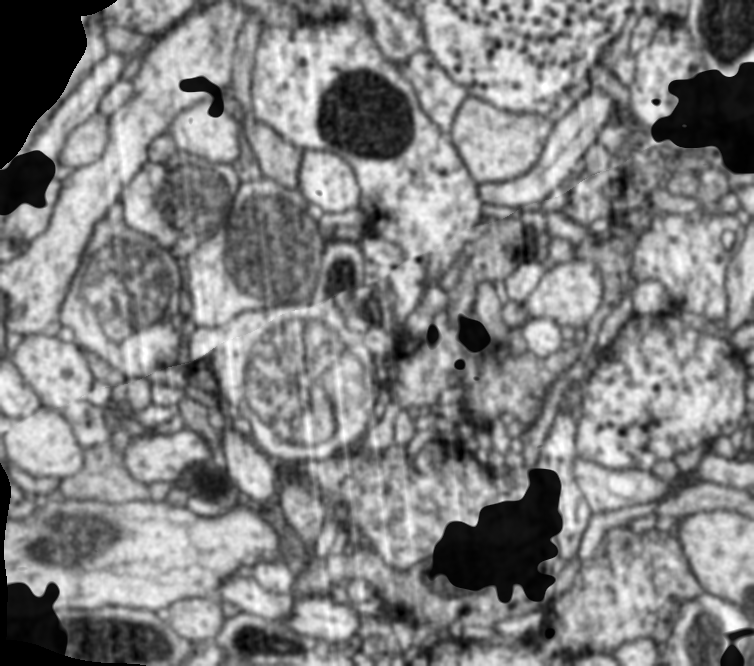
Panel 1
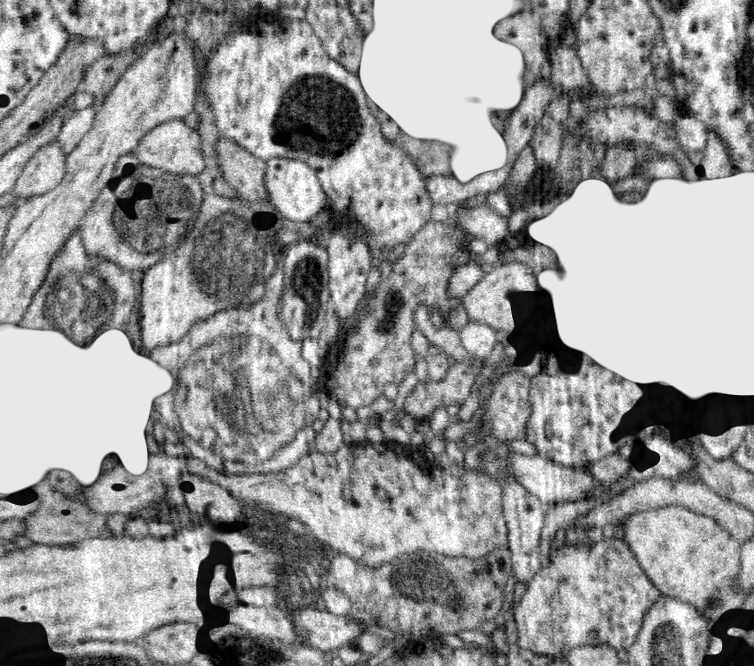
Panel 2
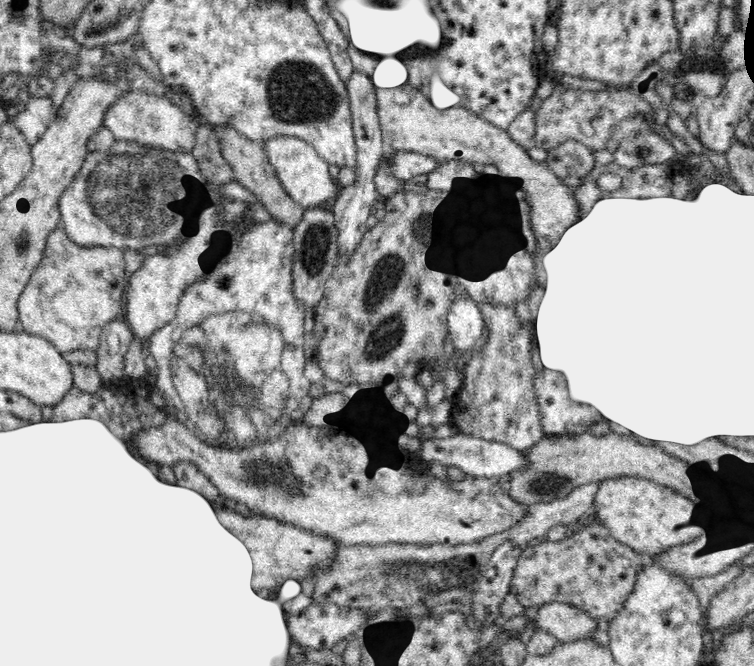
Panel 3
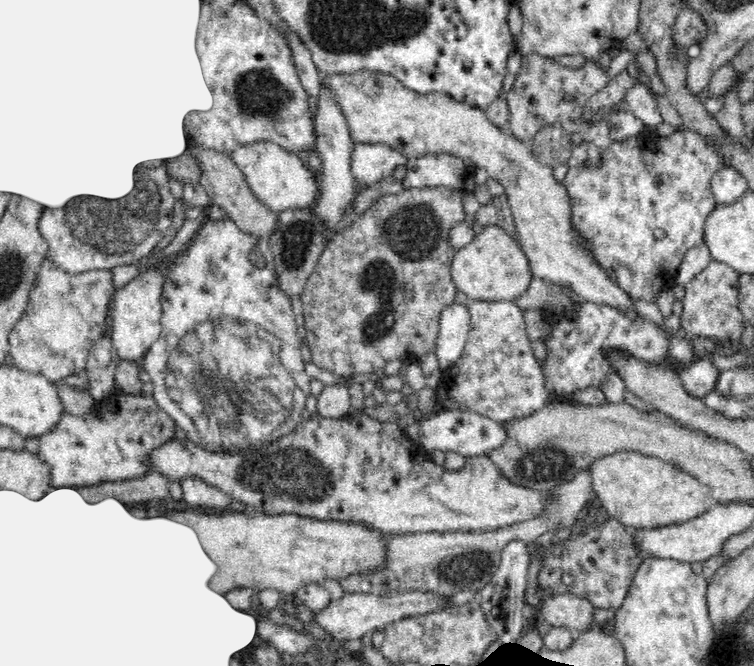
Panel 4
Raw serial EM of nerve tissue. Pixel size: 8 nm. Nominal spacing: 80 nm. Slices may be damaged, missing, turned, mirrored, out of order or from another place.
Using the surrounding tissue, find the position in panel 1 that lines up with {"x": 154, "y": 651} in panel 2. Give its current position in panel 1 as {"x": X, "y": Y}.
{"x": 179, "y": 624}

